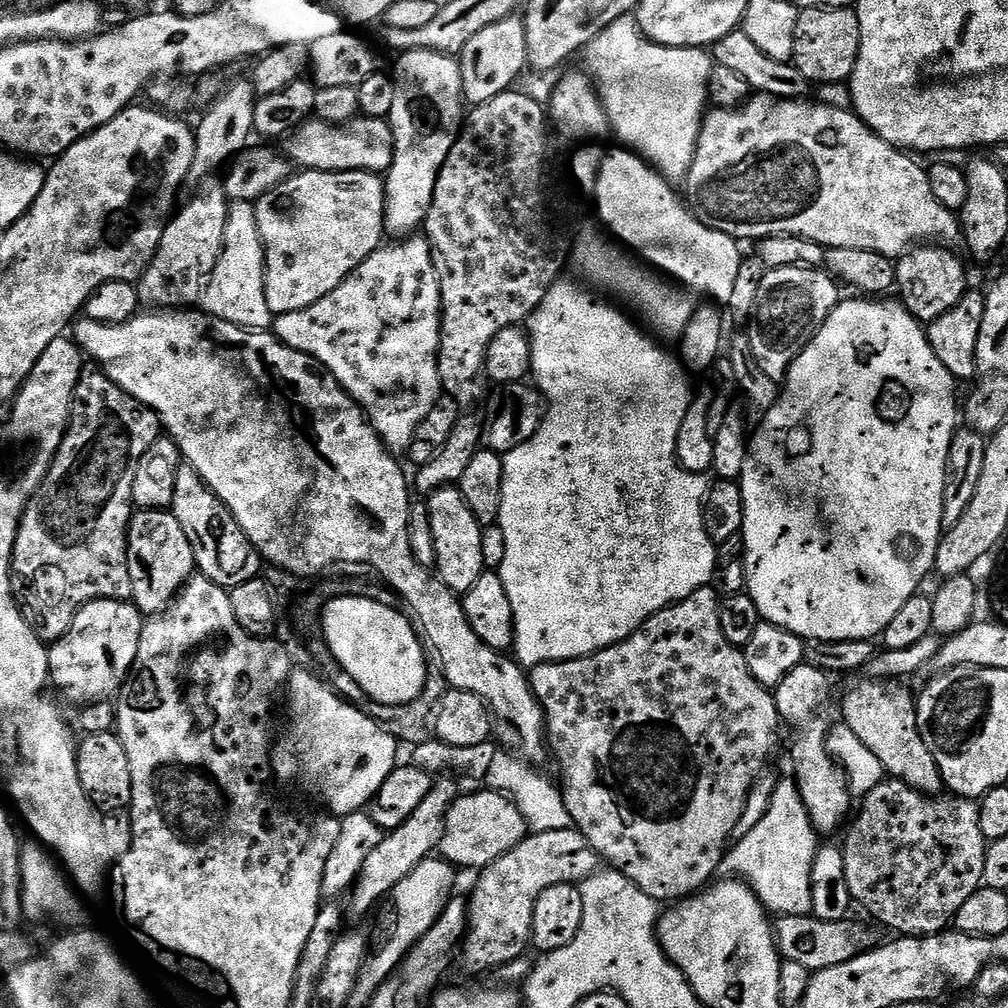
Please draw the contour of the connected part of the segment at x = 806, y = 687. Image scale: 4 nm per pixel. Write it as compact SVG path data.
M803 663L790 670L790 674L786 674L786 678L782 678L774 690L781 721L787 727L789 724L797 728L796 741L792 744L792 760L796 763L794 779L802 794L802 802L810 814L810 822L820 834L834 831L840 823L843 825L854 808L848 774L834 763L826 743L826 724L824 728L824 716L820 711L828 700L828 680L829 673Z

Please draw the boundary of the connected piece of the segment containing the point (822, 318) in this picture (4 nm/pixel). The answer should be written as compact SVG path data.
M801 266L773 268L766 272L758 288L757 304L746 325L746 335L758 366L768 378L777 382L785 379L789 365L840 303L842 293L839 290L837 281L824 270Z

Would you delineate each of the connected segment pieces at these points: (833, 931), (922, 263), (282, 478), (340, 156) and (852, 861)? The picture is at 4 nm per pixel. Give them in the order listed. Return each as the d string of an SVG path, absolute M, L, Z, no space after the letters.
M814 915L781 916L775 921L774 935L776 948L781 957L790 962L799 962L806 966L808 972L821 972L830 966L838 966L842 962L850 962L850 958L858 958L863 952L877 947L882 937L875 932L875 927L867 928L864 924L855 924L855 919L826 922Z
M928 242L916 246L896 260L896 288L905 310L927 326L933 324L946 310L952 310L969 291L968 276L964 266L948 246L937 246Z
M148 310L143 314L136 315L133 320L127 320L121 324L99 324L87 318L80 318L74 324L74 332L76 328L74 339L81 353L89 361L97 360L100 363L97 364L99 371L108 376L110 382L114 382L119 388L126 390L126 394L130 394L138 402L154 409L158 414L163 431L175 441L181 457L204 479L206 486L228 507L230 514L234 514L234 518L238 522L238 526L242 526L246 538L250 538L250 542L255 546L256 551L271 567L292 572L298 578L304 578L304 576L319 577L321 574L327 573L324 571L331 564L365 564L366 567L373 568L377 572L375 575L400 597L406 608L408 604L409 609L407 608L407 611L414 617L423 639L427 641L430 648L430 643L432 643L432 648L436 651L433 653L443 662L443 674L448 679L449 685L457 692L473 692L484 699L496 723L495 735L498 740L500 736L501 742L504 743L501 745L536 766L540 766L544 759L549 759L550 753L546 747L544 711L538 702L538 698L532 692L532 687L528 684L528 672L511 655L495 652L490 646L486 646L486 642L482 642L482 638L478 638L478 634L474 634L474 630L466 618L466 610L461 597L449 590L433 569L422 567L414 558L408 537L409 477L408 480L404 477L404 472L400 469L399 462L396 461L399 459L388 451L388 447L384 445L380 435L369 424L368 418L361 410L360 405L345 392L344 387L335 378L329 376L321 368L318 361L290 346L286 346L281 340L276 339L271 331L239 328L225 320L216 320L203 311L192 311L196 310Z
M361 115L345 124L327 124L312 118L308 123L301 124L291 136L283 141L282 152L300 170L384 174L392 167L394 154L392 125L388 120Z
M891 778L874 786L874 790L859 801L856 821L854 816L847 825L848 837L842 841L846 882L850 885L853 901L859 907L861 904L877 920L877 925L885 924L900 936L936 936L945 931L955 921L966 898L977 892L984 882L982 866L986 862L988 844L975 819L964 820L964 815L975 813L977 807L977 801L965 800L962 796L919 792Z

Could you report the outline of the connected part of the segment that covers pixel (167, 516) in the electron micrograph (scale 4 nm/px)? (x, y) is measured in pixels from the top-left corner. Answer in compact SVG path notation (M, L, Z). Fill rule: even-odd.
M146 509L137 511L128 523L128 569L132 587L131 603L145 617L165 612L180 589L197 571L194 550L190 550L190 538L186 538L178 518L170 510Z

